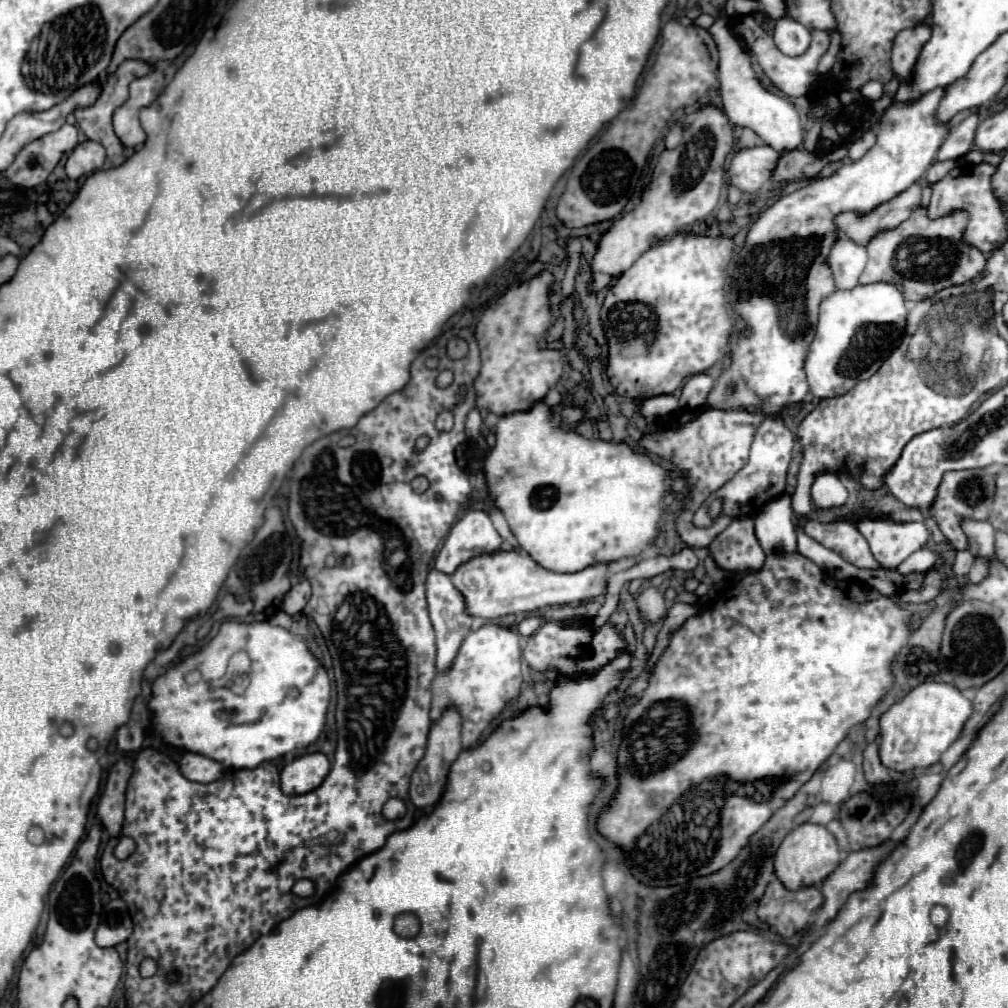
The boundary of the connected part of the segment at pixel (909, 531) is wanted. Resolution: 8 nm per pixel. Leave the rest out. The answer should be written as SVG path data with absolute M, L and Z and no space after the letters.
M886 514L864 516L856 520L856 528L868 540L874 558L886 570L898 568L900 562L920 550L930 538L924 522L898 522Z

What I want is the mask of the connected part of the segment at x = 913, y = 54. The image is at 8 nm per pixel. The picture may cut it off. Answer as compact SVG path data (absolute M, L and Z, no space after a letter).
M918 24L914 28L906 28L902 30L896 40L894 40L894 48L892 48L892 68L894 74L900 80L906 80L916 64L916 58L922 50L922 46L926 44L926 40L930 38L932 30L926 24Z

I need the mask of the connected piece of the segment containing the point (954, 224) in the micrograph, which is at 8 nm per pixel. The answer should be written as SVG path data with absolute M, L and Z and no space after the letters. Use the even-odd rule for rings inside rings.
M916 208L900 226L878 232L868 242L868 264L860 276L860 284L894 282L900 288L910 288L918 298L932 298L944 288L970 282L984 270L988 256L984 256L976 246L964 242L966 224L966 210L952 210L944 218L930 220L926 210ZM956 242L958 252L954 252Z

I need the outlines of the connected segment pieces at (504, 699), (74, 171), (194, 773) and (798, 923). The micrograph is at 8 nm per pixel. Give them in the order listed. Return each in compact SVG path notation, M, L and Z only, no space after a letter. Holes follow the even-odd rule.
M486 624L476 632L470 632L462 642L462 648L452 664L450 670L438 672L436 680L432 682L432 712L430 718L438 720L444 708L456 706L464 718L466 732L462 734L462 742L466 748L478 740L480 732L488 726L488 722L498 716L506 704L518 696L522 686L522 668L520 668L520 644L518 632L512 628L504 628L498 624ZM480 724L480 726L478 726ZM470 732L472 734L470 734ZM472 736L472 740L470 740Z
M84 140L68 156L66 174L72 180L78 180L82 176L90 176L104 166L104 160L106 160L106 150L102 148L102 144L92 142L92 140Z
M186 752L180 760L180 772L192 780L192 782L200 782L200 784L210 784L214 780L218 780L224 772L224 766L216 760L210 760L206 756L194 754L194 752Z
M774 880L768 884L766 894L758 904L758 916L762 922L774 926L782 938L792 938L808 926L812 910L822 904L824 898L818 888L810 886L790 892L782 886L782 882Z

